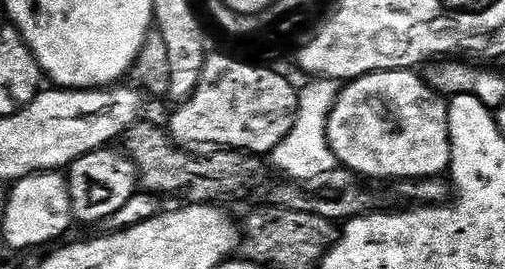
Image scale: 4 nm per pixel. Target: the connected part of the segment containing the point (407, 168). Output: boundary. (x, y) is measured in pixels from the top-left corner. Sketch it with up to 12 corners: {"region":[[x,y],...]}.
{"region":[[409,71],[340,90],[327,140],[371,179],[443,175],[448,100]]}

